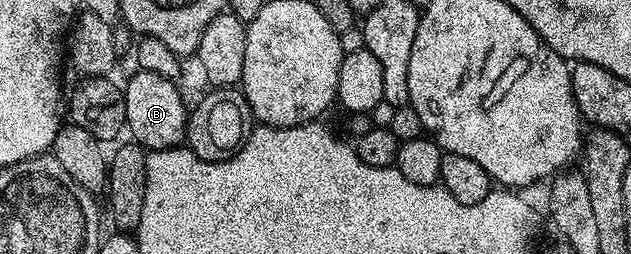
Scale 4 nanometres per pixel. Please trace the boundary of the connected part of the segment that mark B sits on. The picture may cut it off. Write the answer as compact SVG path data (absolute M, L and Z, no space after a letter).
M135 70L123 88L125 114L127 115L126 131L131 132L130 139L142 144L152 152L166 148L178 148L187 139L188 105L183 105L183 96L179 93L178 83L160 74Z

